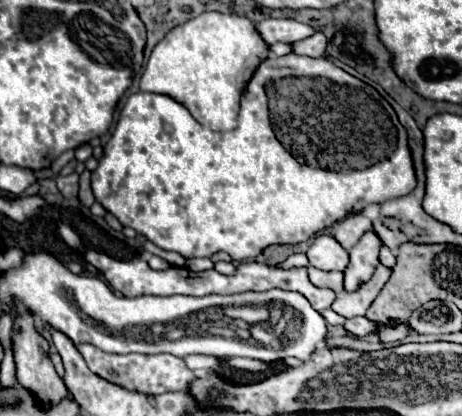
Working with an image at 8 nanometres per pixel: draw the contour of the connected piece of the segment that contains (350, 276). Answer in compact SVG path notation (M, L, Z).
M366 232L358 244L350 250L350 264L344 270L344 290L356 292L360 284L372 278L374 268L378 266L378 250L382 242L374 232Z

